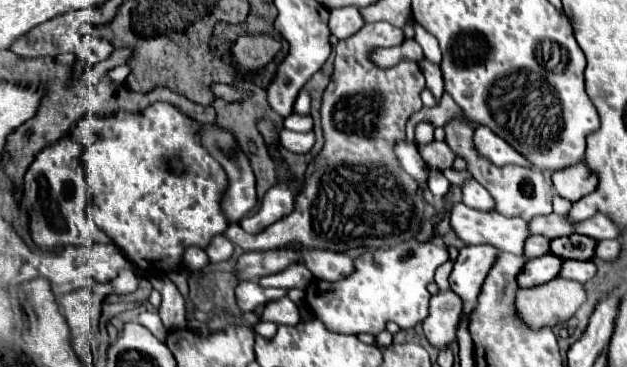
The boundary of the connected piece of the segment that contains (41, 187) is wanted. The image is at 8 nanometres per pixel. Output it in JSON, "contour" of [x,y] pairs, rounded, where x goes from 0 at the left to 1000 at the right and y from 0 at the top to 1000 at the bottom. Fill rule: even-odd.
{"contour":[[[112,371],[96,376],[86,392],[77,392],[54,425],[54,441],[45,452],[38,480],[41,540],[51,561],[48,594],[48,643],[57,665],[70,676],[86,676],[93,665],[134,665],[144,670],[147,659],[172,665],[175,649],[156,627],[156,616],[144,616],[137,599],[137,561],[144,556],[147,518],[137,496],[134,474],[134,403],[128,387],[115,381]]]}

